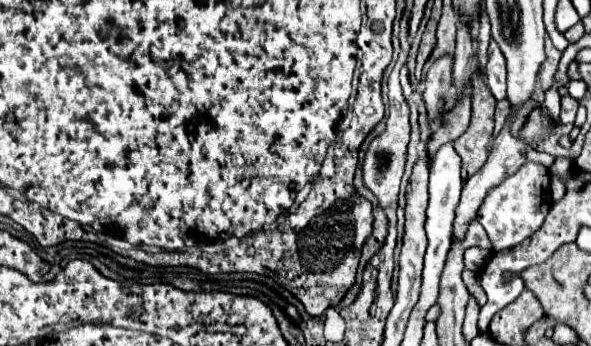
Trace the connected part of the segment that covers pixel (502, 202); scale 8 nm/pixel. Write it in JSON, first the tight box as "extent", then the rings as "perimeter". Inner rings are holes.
{"extent":[477,161,549,251],"perimeter":[[[527,161],[515,175],[507,177],[499,187],[495,187],[495,191],[487,195],[483,207],[479,209],[477,221],[487,231],[493,243],[493,251],[503,251],[519,245],[523,239],[533,235],[543,225],[549,205],[549,169],[541,163]]]}

